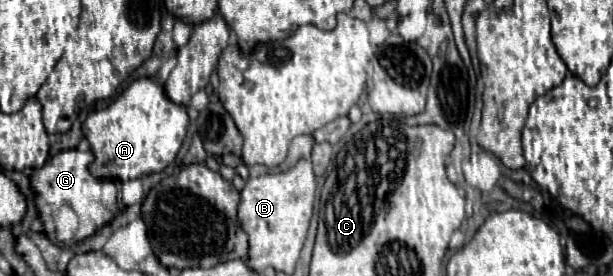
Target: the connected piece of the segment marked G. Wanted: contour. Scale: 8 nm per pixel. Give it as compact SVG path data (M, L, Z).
M63 150L47 160L47 164L31 174L31 186L37 192L37 208L45 224L45 234L53 236L53 214L61 206L71 206L79 216L79 228L75 234L75 242L85 240L93 232L107 226L117 214L125 210L125 204L119 202L119 190L123 186L121 180L103 180L95 178L89 172L89 164L93 162L93 152L81 150Z

